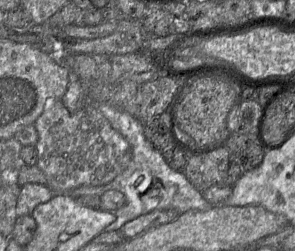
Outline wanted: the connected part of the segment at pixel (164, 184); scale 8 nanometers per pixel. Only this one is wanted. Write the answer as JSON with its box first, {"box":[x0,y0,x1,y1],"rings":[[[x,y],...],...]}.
{"box":[54,71,213,232],"rings":[[[69,71],[69,84],[61,101],[63,102],[67,110],[70,112],[79,111],[80,109],[85,108],[85,106],[96,105],[98,111],[104,115],[104,117],[109,121],[110,125],[116,131],[118,131],[128,141],[128,143],[131,146],[132,160],[129,166],[110,183],[100,186],[81,186],[72,189],[66,193],[54,193],[54,194],[68,194],[71,198],[74,199],[77,199],[82,196],[100,197],[109,190],[116,190],[123,193],[125,195],[126,202],[121,208],[115,211],[116,220],[104,229],[105,232],[119,230],[127,222],[132,221],[137,217],[145,215],[153,210],[176,210],[178,214],[182,214],[188,210],[207,211],[213,206],[207,200],[205,200],[201,192],[188,181],[183,172],[177,172],[169,167],[169,165],[166,163],[163,157],[162,152],[155,150],[152,147],[152,145],[148,142],[148,140],[145,138],[143,132],[143,124],[136,117],[111,105],[106,105],[104,103],[96,103],[96,104],[91,103],[87,99],[86,92],[82,88],[80,81],[76,79],[76,76],[72,74],[70,71]]]}

